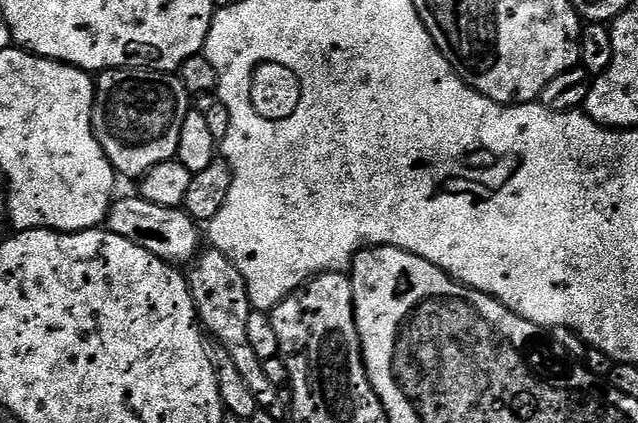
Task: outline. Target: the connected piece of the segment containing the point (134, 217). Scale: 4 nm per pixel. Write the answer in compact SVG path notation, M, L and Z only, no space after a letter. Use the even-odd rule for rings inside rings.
M139 195L124 197L121 201L120 198L113 200L112 207L108 211L106 228L109 233L130 239L138 243L138 247L146 247L146 251L169 263L191 262L202 249L201 226L188 214L187 209L162 207L158 203L150 203Z

